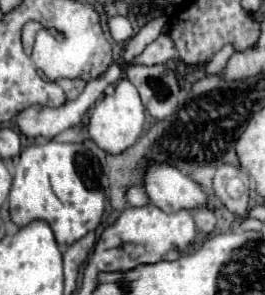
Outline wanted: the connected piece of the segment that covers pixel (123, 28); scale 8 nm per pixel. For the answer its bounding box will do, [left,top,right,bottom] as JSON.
[107,16,133,42]

